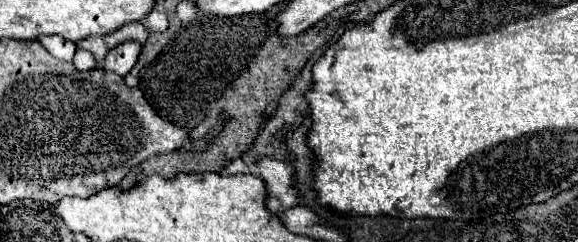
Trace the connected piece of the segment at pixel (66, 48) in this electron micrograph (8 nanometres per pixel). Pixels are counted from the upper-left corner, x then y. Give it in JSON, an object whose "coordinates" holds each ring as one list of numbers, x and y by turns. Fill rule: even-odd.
{"coordinates":[[43,36,39,38,39,42,49,50,49,54,53,54,55,58,63,60,63,62,71,62,73,56,75,56,75,42,71,40,65,40,63,36]]}

